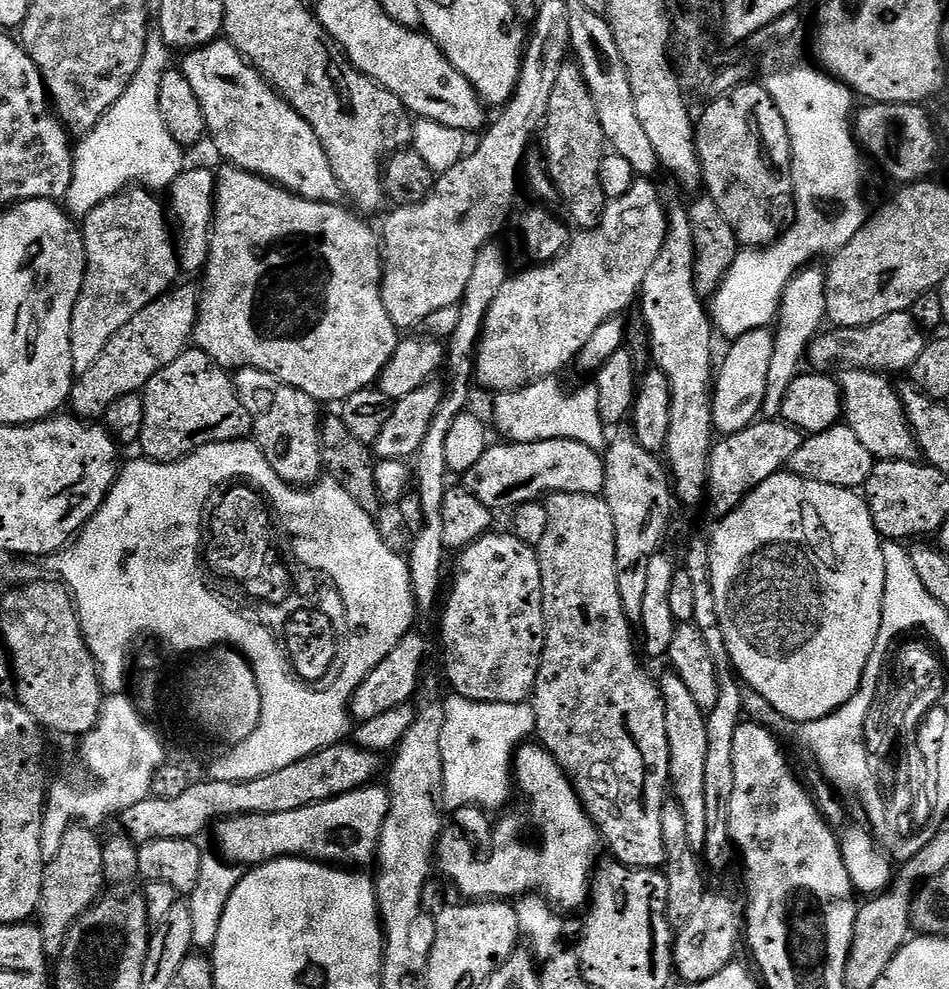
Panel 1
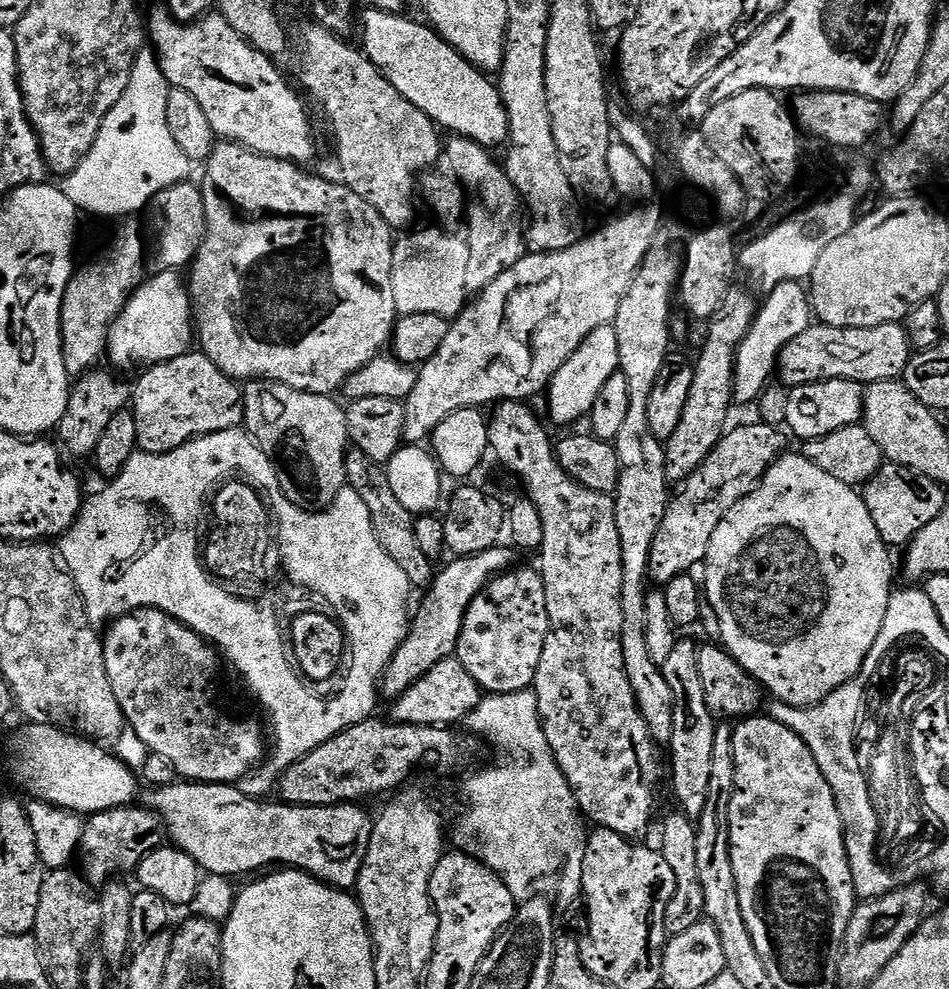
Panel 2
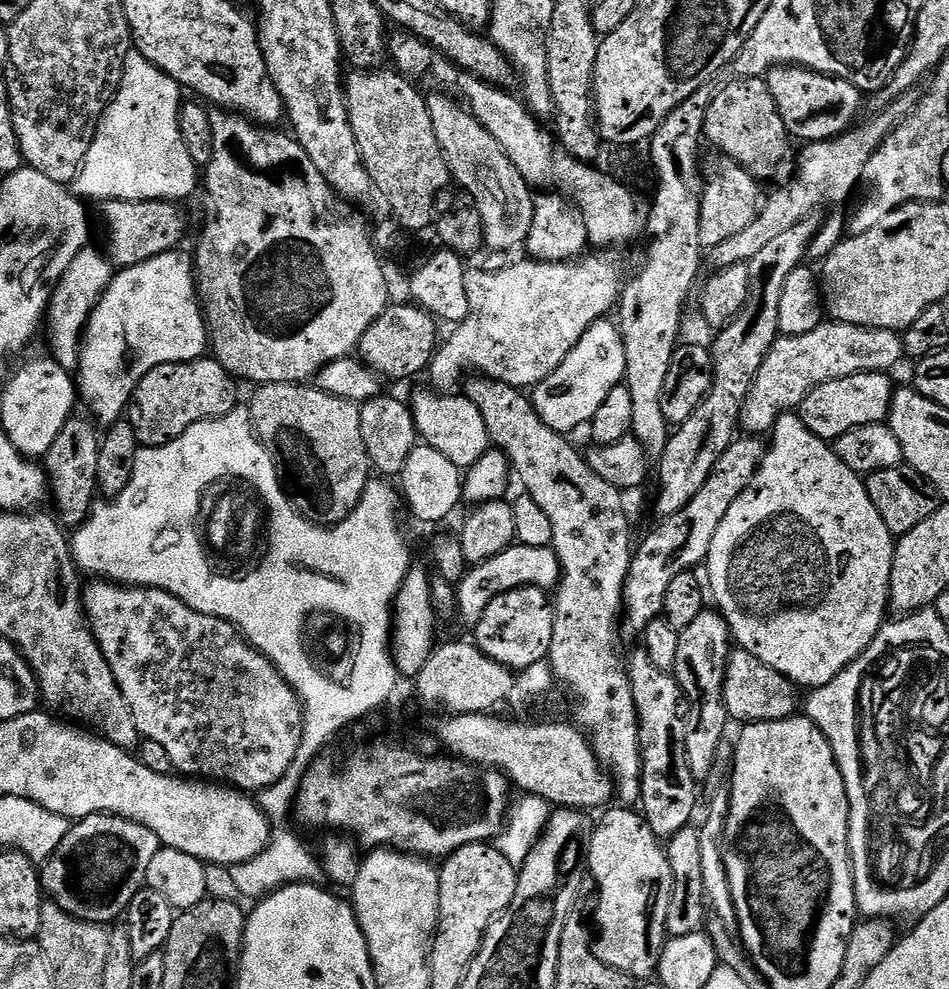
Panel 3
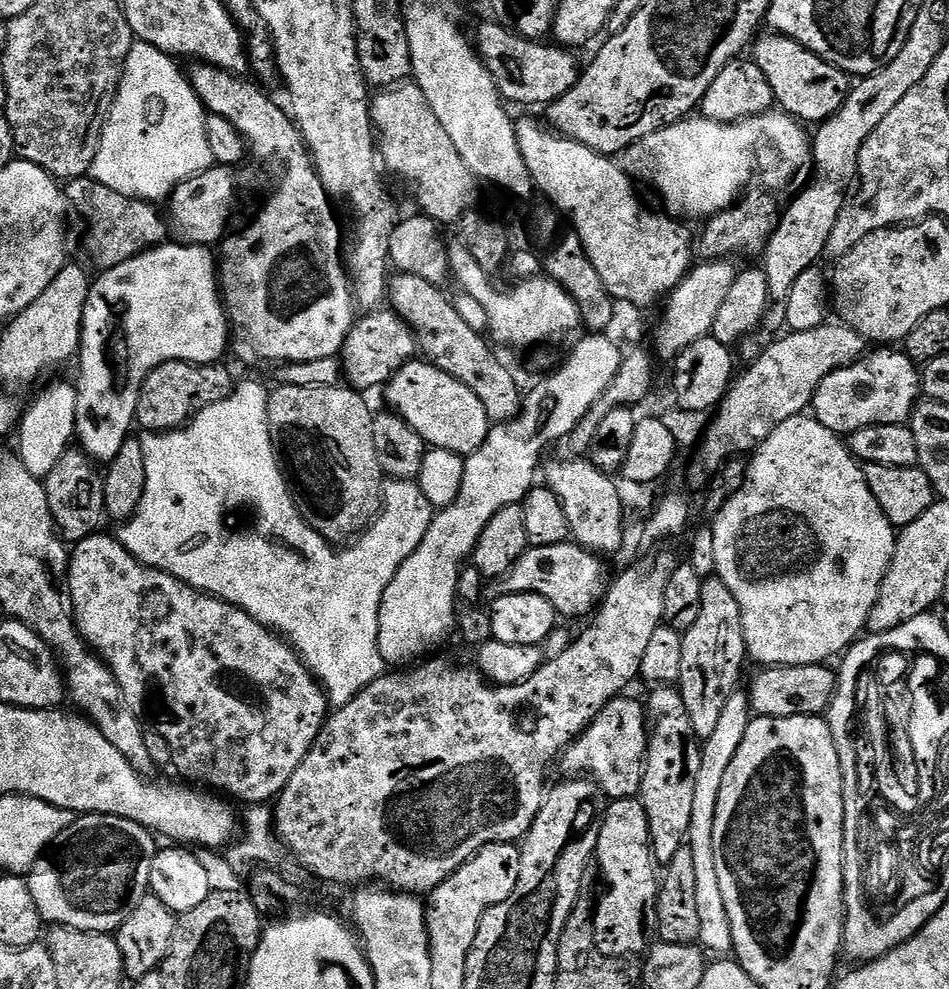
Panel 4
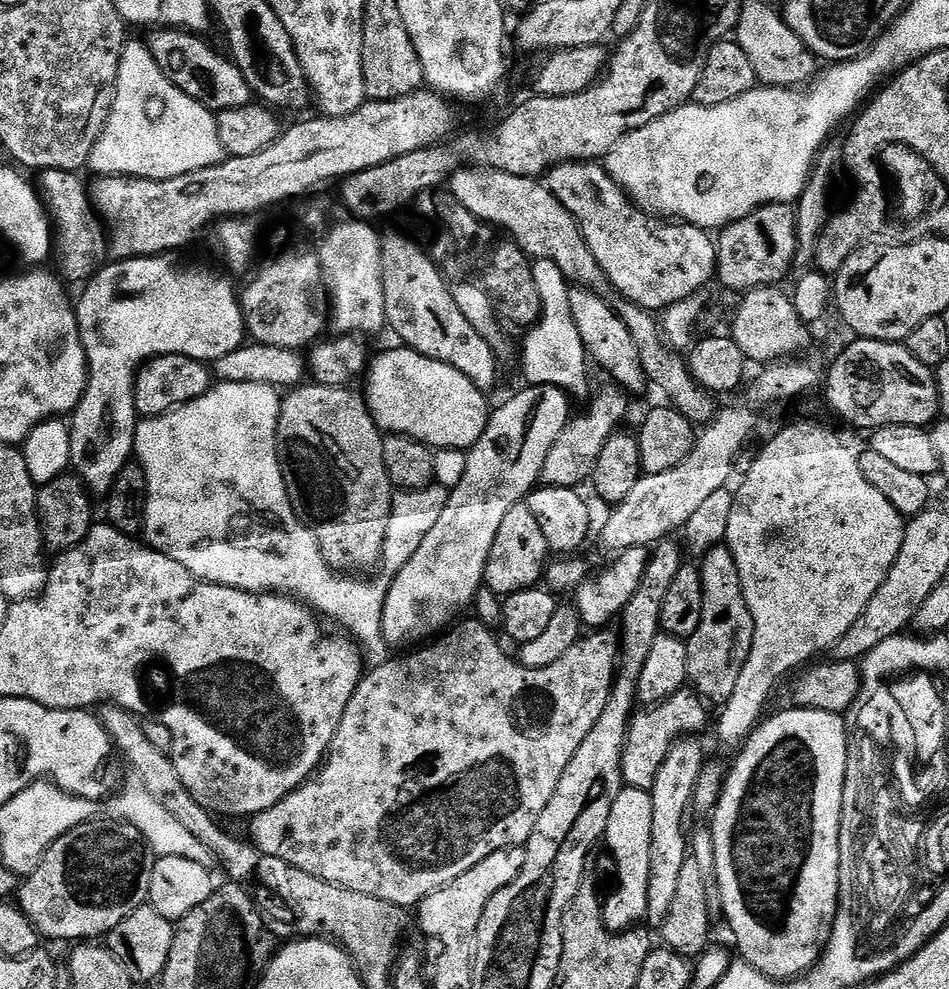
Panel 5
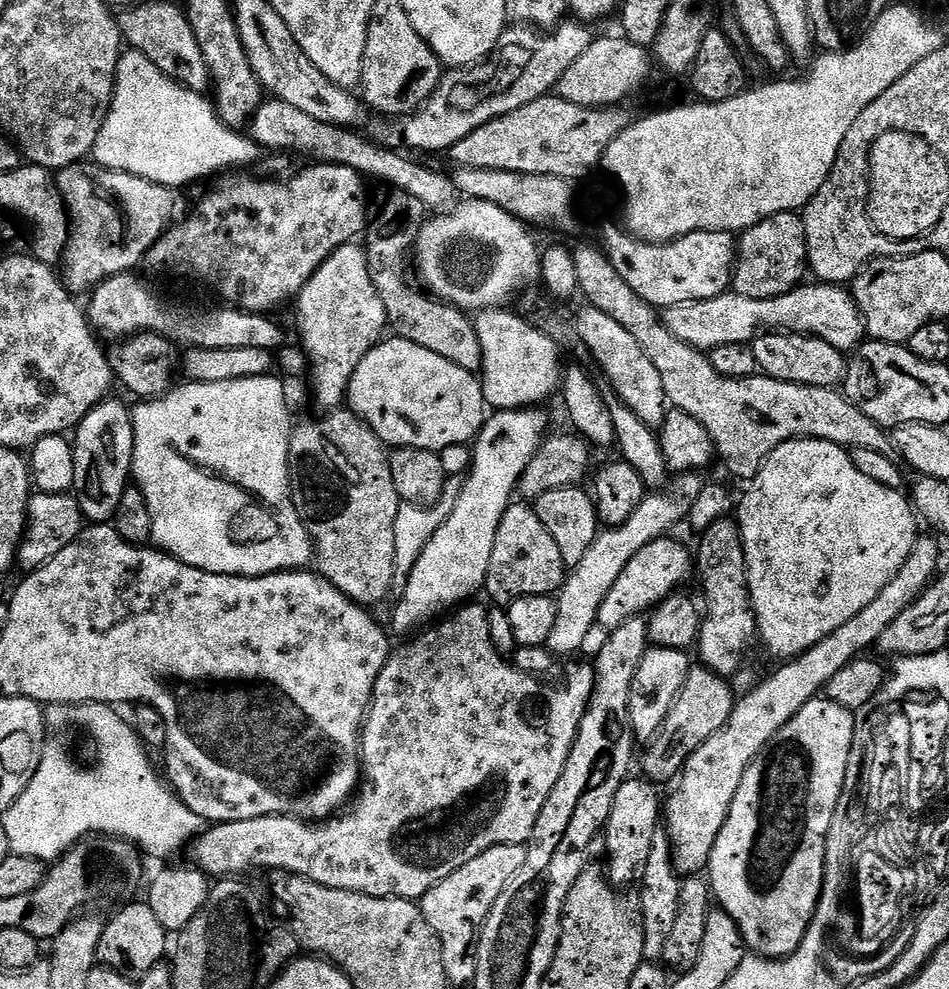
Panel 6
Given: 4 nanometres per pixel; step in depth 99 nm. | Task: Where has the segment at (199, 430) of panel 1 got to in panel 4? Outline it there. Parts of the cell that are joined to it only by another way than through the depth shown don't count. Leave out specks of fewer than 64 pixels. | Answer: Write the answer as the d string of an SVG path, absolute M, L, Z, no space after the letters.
M168 361L158 366L141 385L135 427L145 428L143 431L148 434L172 432L184 427L192 417L206 410L206 406L222 402L222 398L229 396L234 387L234 379L223 366L220 362L200 366L186 361Z

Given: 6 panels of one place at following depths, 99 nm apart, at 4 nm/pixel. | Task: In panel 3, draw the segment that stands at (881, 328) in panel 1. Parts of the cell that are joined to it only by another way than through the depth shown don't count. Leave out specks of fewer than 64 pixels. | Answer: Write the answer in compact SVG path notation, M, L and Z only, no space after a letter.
M825 322L820 324L810 334L798 334L797 336L780 336L772 349L766 354L762 366L752 383L750 394L746 394L746 402L742 406L740 422L743 431L748 434L768 434L776 427L776 420L785 412L799 409L800 404L820 384L825 384L838 378L846 378L863 372L891 373L892 367L899 360L903 361L904 342L897 333L890 330L878 330L877 328L856 328L853 324L837 324Z

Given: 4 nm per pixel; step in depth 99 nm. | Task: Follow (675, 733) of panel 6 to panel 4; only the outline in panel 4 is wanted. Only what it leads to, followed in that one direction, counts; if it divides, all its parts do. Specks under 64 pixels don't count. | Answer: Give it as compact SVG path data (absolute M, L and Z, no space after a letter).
M621 694L613 698L594 718L592 725L564 749L558 760L558 768L569 777L587 774L595 780L609 801L639 797L644 777L650 721L645 705L628 695Z

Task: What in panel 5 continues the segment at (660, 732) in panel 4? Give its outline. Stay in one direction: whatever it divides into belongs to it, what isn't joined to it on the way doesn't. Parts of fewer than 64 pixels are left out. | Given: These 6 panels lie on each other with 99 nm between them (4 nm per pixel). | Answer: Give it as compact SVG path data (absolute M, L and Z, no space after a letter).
M696 736L675 740L650 789L654 802L654 834L650 842L650 886L646 886L646 920L652 926L663 924L675 897L682 862L690 858L690 840L686 832L684 836L684 819L688 816L688 808L693 807L696 783L706 763L704 748L698 741Z

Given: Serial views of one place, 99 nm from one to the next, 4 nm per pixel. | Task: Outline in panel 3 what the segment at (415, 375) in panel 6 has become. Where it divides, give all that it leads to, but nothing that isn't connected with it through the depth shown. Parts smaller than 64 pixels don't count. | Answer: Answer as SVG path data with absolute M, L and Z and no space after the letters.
M436 390L416 392L410 399L412 417L416 423L419 439L429 444L438 454L446 454L454 466L467 470L490 451L490 441L486 422L482 422L482 414L478 414L478 406L468 400L467 395L441 394Z

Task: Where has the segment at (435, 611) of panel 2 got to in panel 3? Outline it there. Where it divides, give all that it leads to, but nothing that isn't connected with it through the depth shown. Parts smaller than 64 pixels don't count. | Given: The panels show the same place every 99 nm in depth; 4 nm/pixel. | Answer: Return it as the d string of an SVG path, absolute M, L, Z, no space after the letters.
M514 543L502 554L494 554L481 564L474 564L464 573L456 589L456 610L459 619L469 620L469 625L474 626L482 618L486 606L498 594L506 594L510 590L519 588L543 588L545 590L555 589L560 582L560 559L551 546L526 546Z

